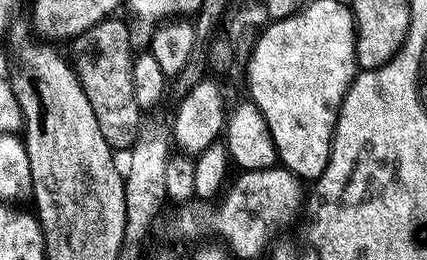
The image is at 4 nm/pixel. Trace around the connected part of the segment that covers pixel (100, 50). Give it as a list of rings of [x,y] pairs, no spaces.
[[[109,17],[95,23],[71,40],[70,62],[86,93],[86,101],[90,101],[90,109],[94,109],[94,118],[98,120],[102,137],[106,137],[106,145],[114,149],[128,149],[140,132],[142,112],[138,101],[134,101],[134,35],[131,30],[128,32],[122,20],[116,18],[120,17]]]

